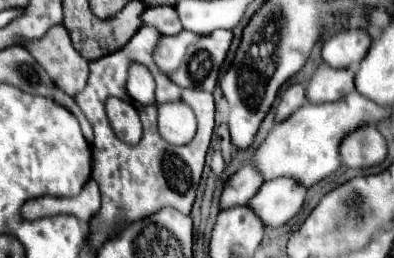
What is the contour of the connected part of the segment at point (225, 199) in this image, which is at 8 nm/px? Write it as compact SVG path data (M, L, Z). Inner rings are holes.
M252 164L242 166L224 186L220 206L228 208L234 204L248 204L248 200L260 190L262 184L264 184L264 178L258 168L254 168Z

